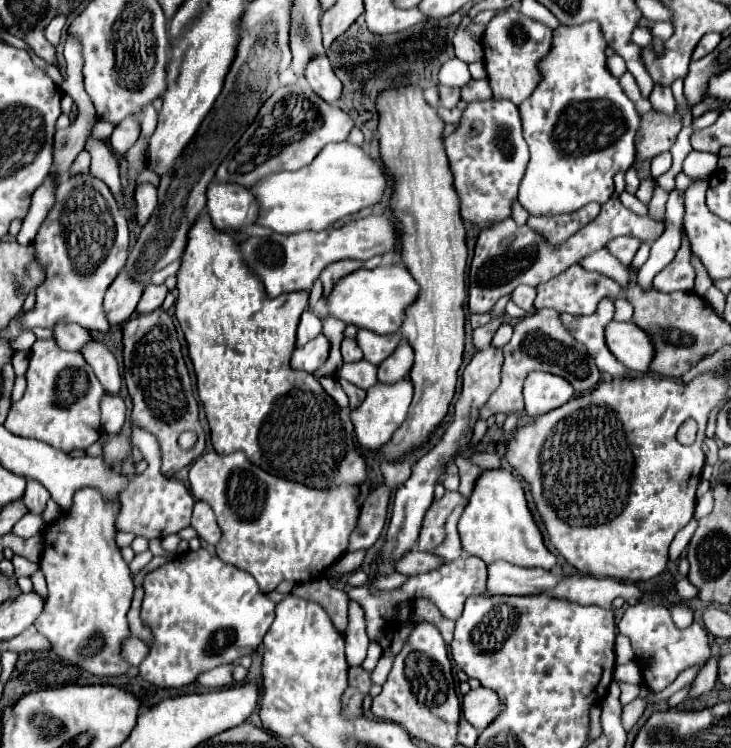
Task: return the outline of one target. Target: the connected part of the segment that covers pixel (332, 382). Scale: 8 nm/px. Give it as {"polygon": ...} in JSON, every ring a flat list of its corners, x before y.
{"polygon":[[330,375,330,377,318,377,318,381,320,381,320,385,324,387,324,391,326,391,340,407,348,407,348,397,346,397,346,393,342,391,342,387,340,387,340,383,338,383,338,379,336,379,334,375]]}

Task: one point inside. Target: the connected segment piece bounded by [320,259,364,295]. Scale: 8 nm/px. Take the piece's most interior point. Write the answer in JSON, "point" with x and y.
{"point":[333,272]}

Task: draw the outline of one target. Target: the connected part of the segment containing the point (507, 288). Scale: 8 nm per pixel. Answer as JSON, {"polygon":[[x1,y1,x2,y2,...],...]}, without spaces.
{"polygon":[[616,197,608,199,608,203,602,205,600,215,592,219,588,225,584,225,576,235,572,235,568,241,564,241,558,249,552,249,544,239,534,233,530,227,516,227,512,219,506,219,504,223,496,223,490,229,482,229,476,253,472,259,470,275,468,275,468,309,470,313,490,313,494,303,510,295,518,285,530,285,536,287,540,283,546,283,548,279,560,275,572,265,578,265,584,257,590,253,606,247,608,241,614,237,636,237,644,243,654,243,664,231,664,223,658,223,650,217,638,217,632,211,628,211]]}

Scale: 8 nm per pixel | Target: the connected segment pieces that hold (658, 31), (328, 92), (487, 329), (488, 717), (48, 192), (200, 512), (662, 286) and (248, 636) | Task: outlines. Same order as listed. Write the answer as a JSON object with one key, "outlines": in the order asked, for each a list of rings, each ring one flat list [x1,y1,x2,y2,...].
{"outlines":[[[642,17,642,19,638,21,638,27,646,27,646,29,650,29,652,37,658,37,658,39,664,39,664,41,674,33,670,21,650,21,650,19]],[[318,55,314,57,304,73,308,85,312,87,312,91,316,91,316,95,320,95,326,103,336,103,342,95,342,83,336,77,336,73,332,71,332,65,328,61,326,55]],[[496,319,496,321,486,323,484,327,474,329,472,341,474,341,474,347,476,347,478,351,480,351,480,349,486,349,486,347,490,345,490,341,492,341,492,337,494,337,494,333,496,333,496,329,498,329,500,323,502,323,502,319]],[[478,687,464,695,462,713,478,731,484,731,484,727,488,727,488,723,492,723,500,711,504,711,504,703,500,703,496,691,488,687]],[[48,177,32,195,32,205,30,205,30,211,28,215,24,217,22,221,22,229,16,237,16,241,20,245,30,245,34,241,34,235,38,231,38,227,42,225,44,217,48,215,48,211,52,209,54,205,54,177]],[[198,501,196,507,194,507,194,513,192,513,192,527,196,529,198,537,210,545,216,545,222,537,222,531,214,519,214,511,208,503,204,501]],[[682,241,680,251,674,261,666,265,653,280,653,287,664,293,670,291,692,291,694,289,694,269,690,265,690,243]],[[204,549,188,551,188,555,176,555,170,563,144,577,140,619,146,627,150,627,154,639,148,645,146,659,138,667,142,679,162,689,184,687,196,683,198,675,204,671,224,663,234,663,242,655,252,655,274,621,274,605,276,603,258,589,258,583,250,573,220,561,216,555,210,555]]]}

